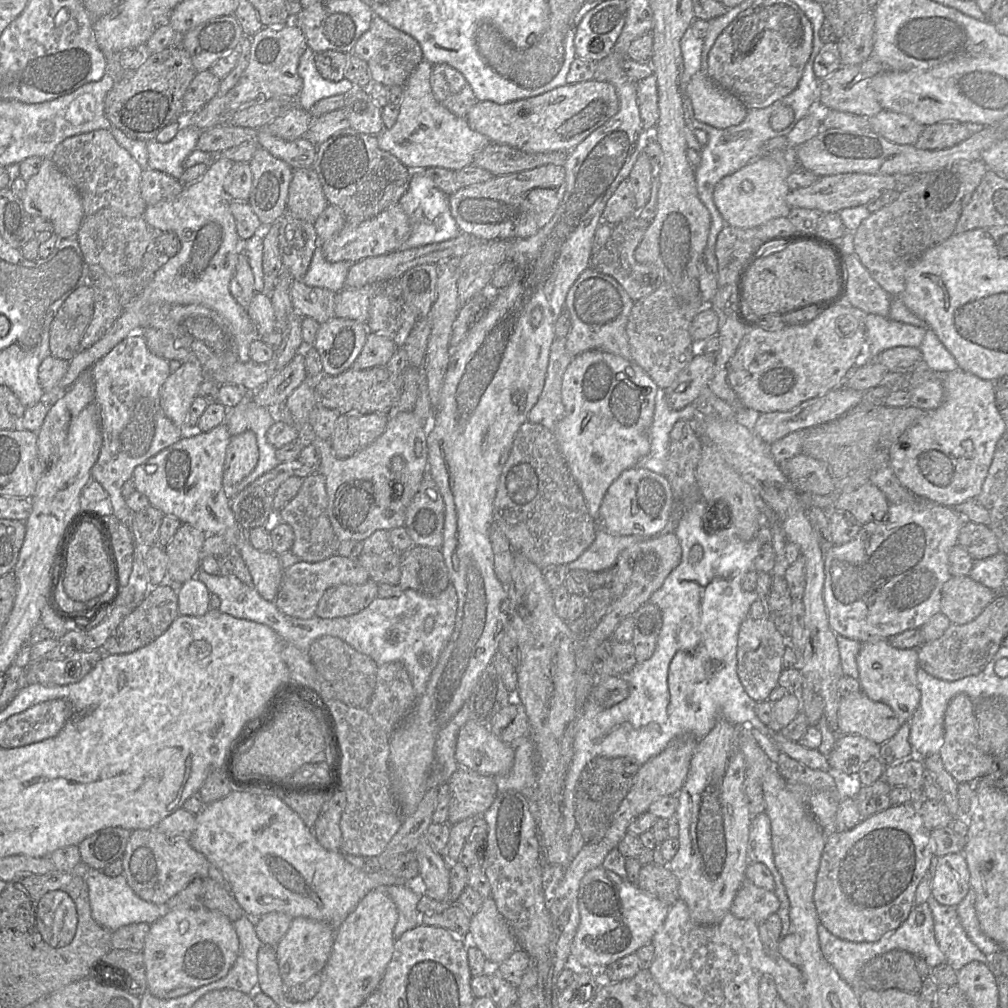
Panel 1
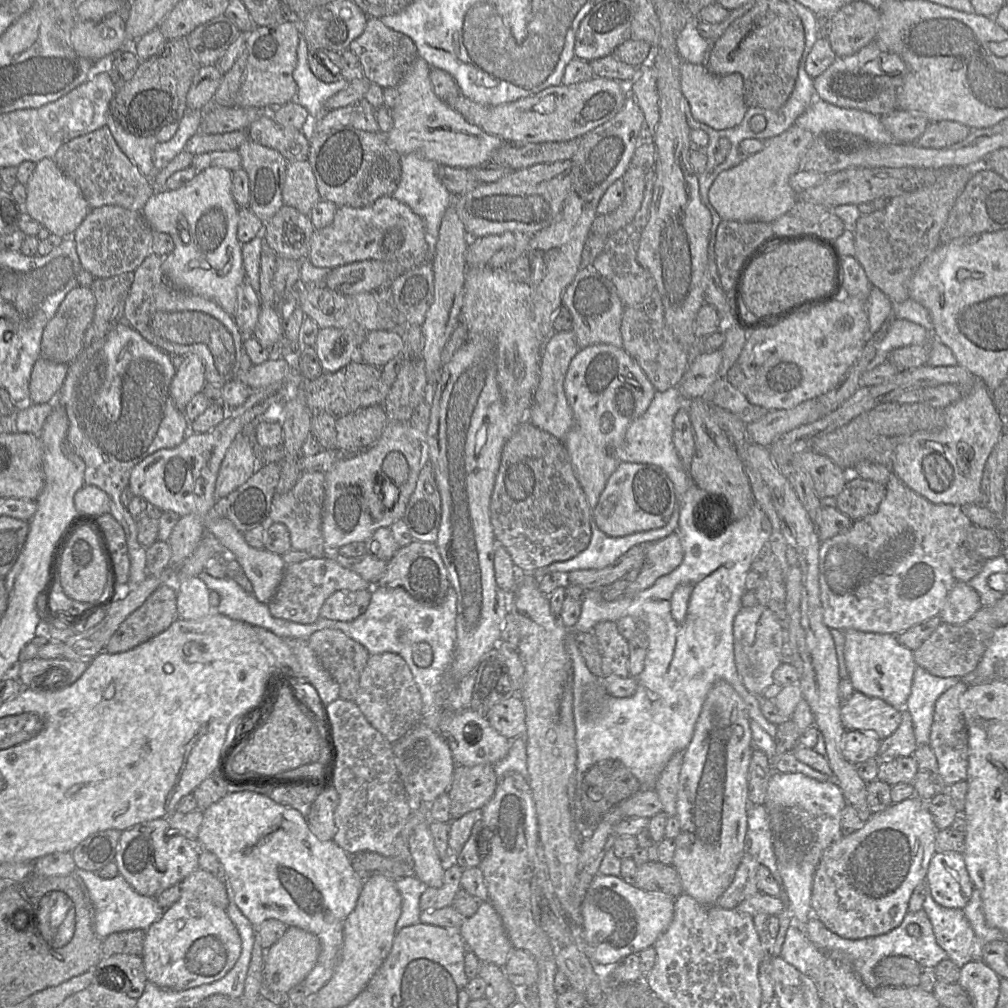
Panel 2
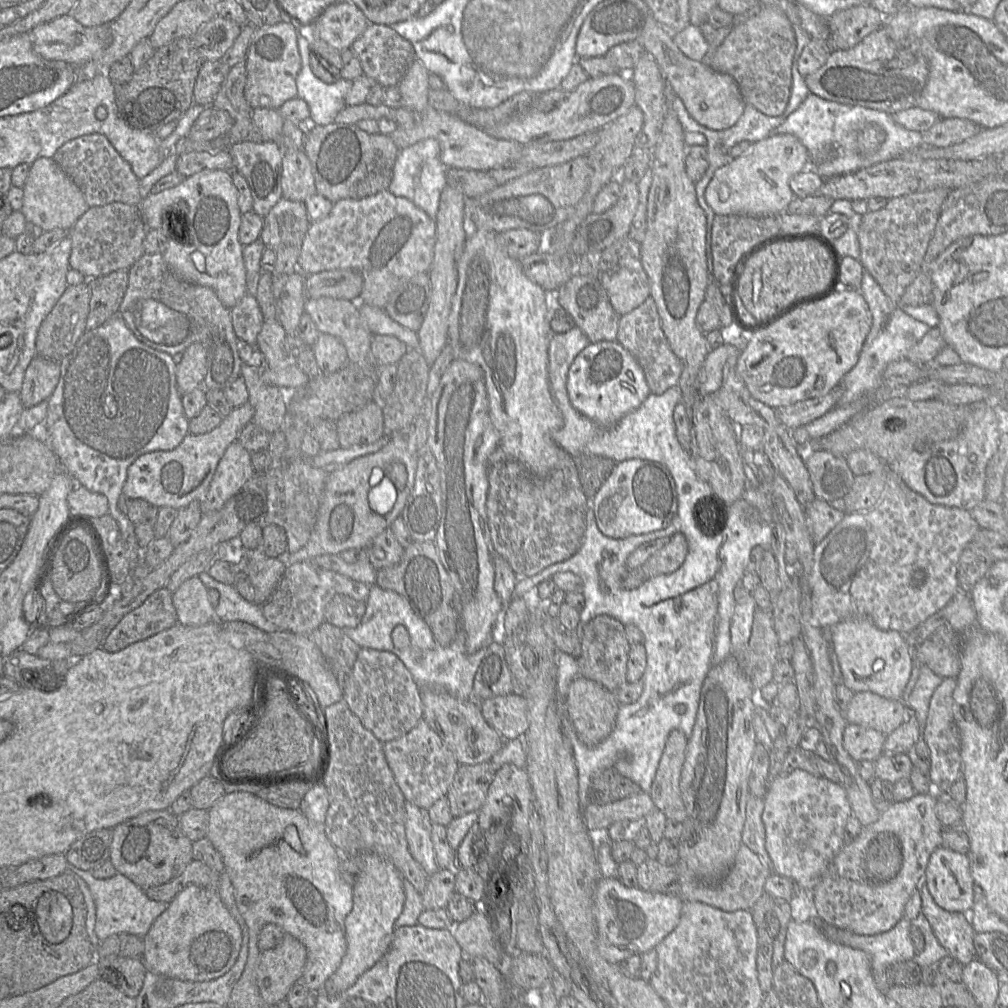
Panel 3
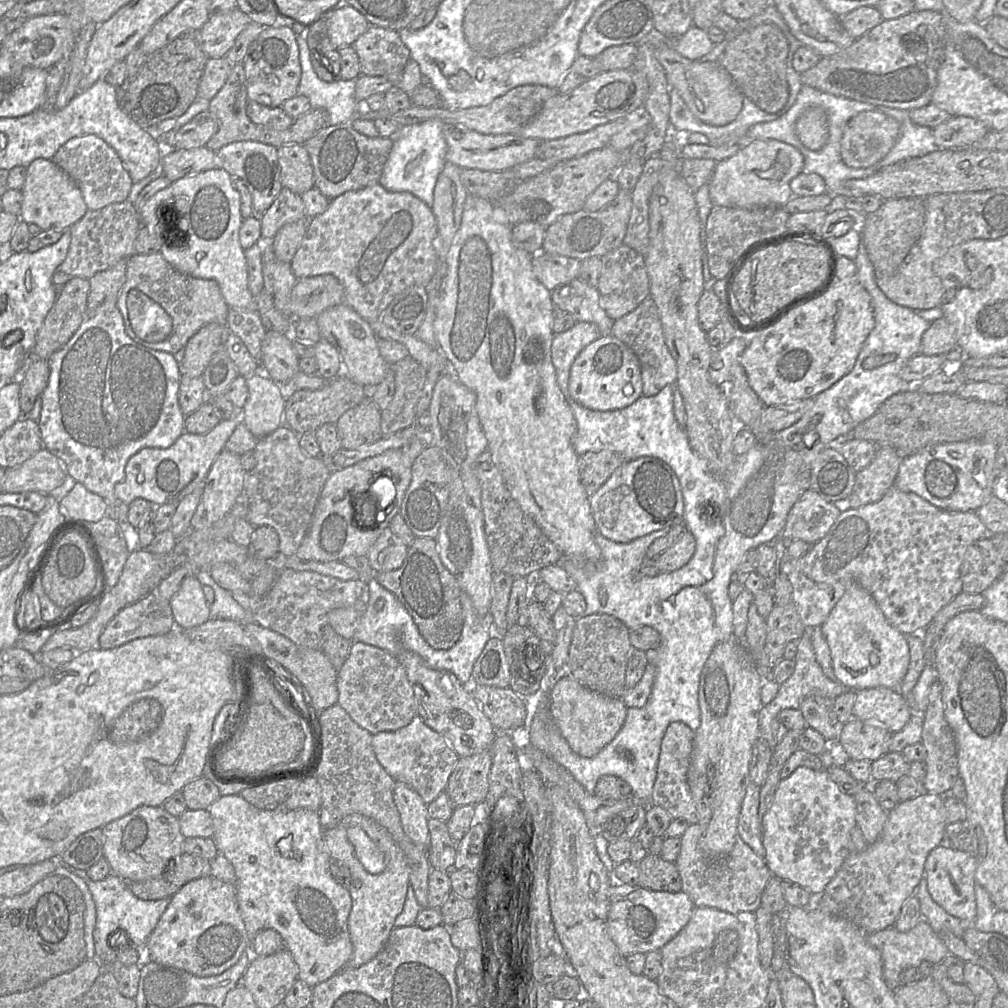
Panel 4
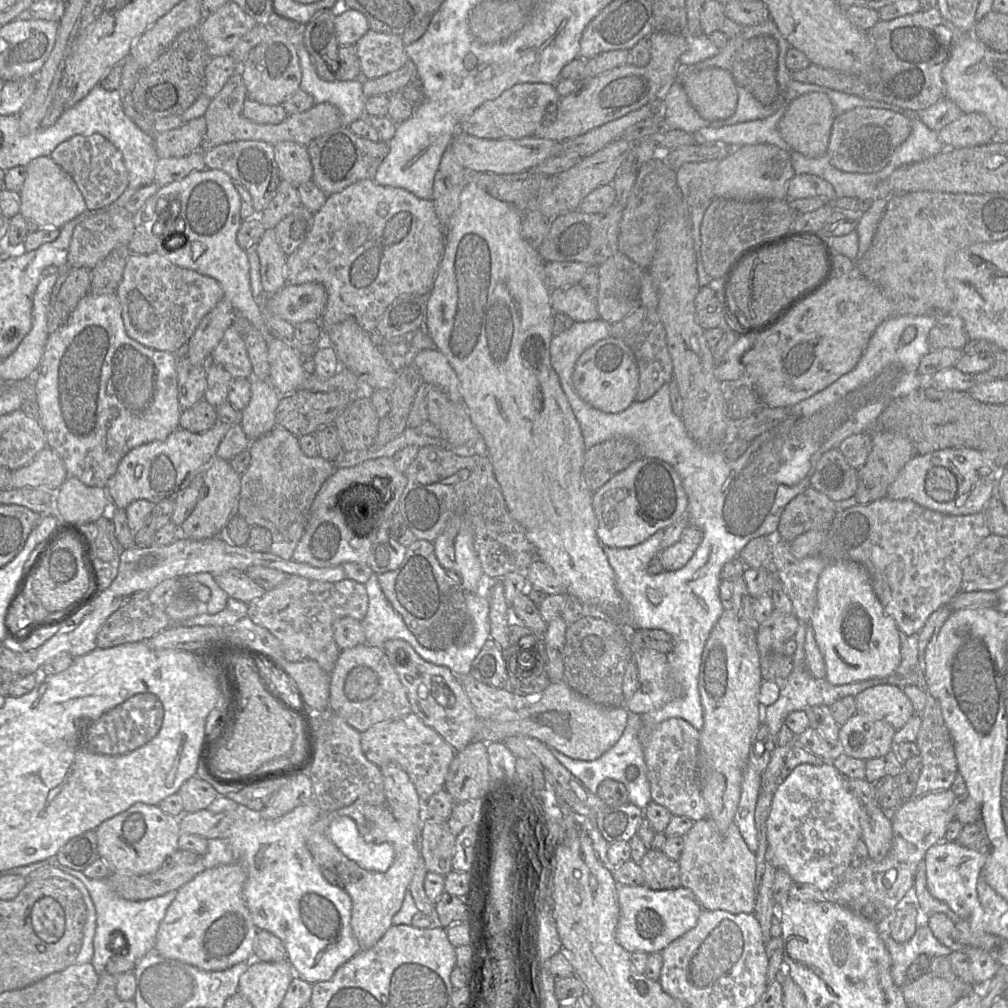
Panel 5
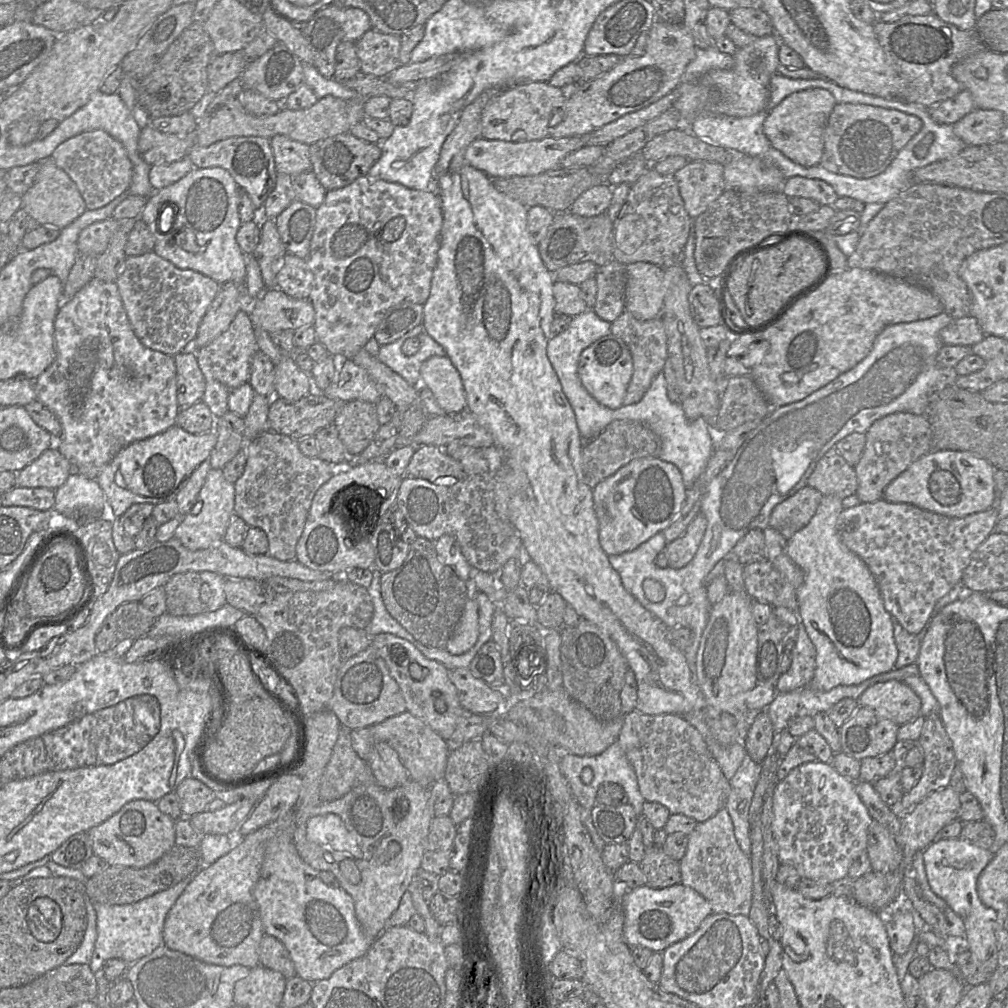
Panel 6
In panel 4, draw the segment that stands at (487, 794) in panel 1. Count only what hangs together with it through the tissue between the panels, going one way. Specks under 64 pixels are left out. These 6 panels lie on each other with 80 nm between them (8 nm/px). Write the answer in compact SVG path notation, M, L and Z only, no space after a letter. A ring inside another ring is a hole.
M489 750L459 757L445 789L453 809L476 805L485 800L491 765L492 756Z

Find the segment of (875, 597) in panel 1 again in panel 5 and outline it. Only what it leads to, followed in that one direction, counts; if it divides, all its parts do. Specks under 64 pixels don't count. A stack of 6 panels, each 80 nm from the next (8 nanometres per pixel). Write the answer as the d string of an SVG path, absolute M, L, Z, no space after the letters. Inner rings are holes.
M885 496L884 498L876 500L869 504L857 504L856 506L846 509L844 511L838 511L837 515L829 526L827 539L822 546L820 552L816 556L804 559L797 559L792 555L788 542L783 541L778 537L773 537L769 539L771 539L771 551L773 554L775 575L777 579L781 581L784 592L787 594L792 603L794 614L802 624L808 624L816 607L817 582L821 572L827 566L834 563L840 561L854 561L863 565L867 569L875 594L881 602L885 613L891 616L896 622L899 631L902 631L907 635L916 635L924 627L925 623L933 612L935 612L938 608L949 604L950 601L959 594L959 592L961 591L964 565L975 547L989 534L991 534L991 532L989 530L984 512L978 512L970 515L948 515L926 509L911 500L892 500L889 497Z

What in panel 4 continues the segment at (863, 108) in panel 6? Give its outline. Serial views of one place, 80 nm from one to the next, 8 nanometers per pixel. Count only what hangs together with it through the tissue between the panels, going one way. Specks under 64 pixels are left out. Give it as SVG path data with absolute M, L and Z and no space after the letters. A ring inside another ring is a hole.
M863 111L846 124L840 141L843 162L852 168L868 168L883 159L900 137L901 126L897 120L882 112Z

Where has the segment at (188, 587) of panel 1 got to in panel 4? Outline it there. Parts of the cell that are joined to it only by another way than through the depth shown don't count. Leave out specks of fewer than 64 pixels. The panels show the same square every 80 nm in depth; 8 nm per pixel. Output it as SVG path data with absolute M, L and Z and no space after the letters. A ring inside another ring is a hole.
M189 576L170 599L176 629L188 629L210 620L203 586L195 576Z

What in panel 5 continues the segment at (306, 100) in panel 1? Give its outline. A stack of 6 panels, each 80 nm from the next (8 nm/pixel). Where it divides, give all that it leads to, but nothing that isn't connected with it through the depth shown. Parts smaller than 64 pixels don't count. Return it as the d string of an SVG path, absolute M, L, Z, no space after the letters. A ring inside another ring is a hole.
M305 46L296 48L302 79L300 90L308 93L314 103L330 103L338 108L343 126L349 126L353 121L366 117L363 93L363 80L357 78L350 81L325 81L321 79L311 61Z

